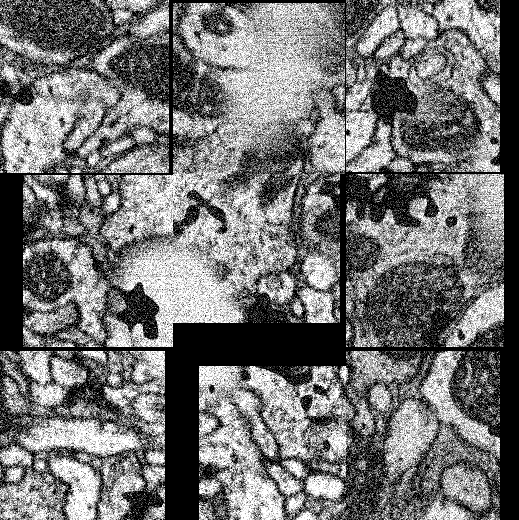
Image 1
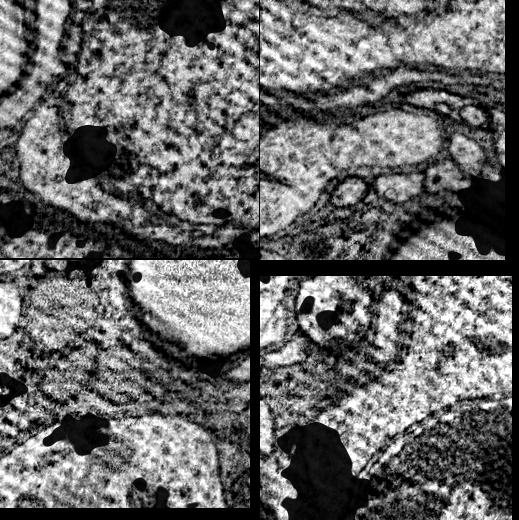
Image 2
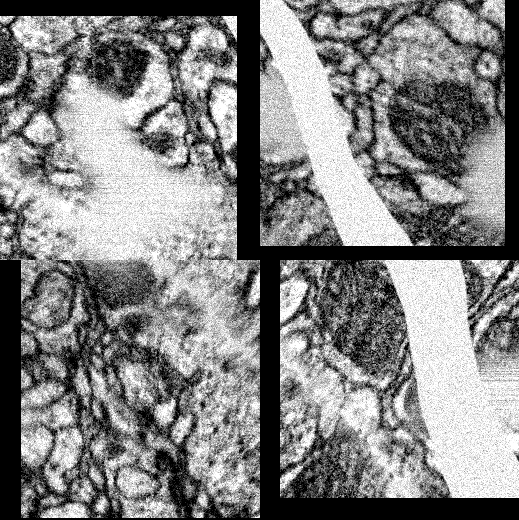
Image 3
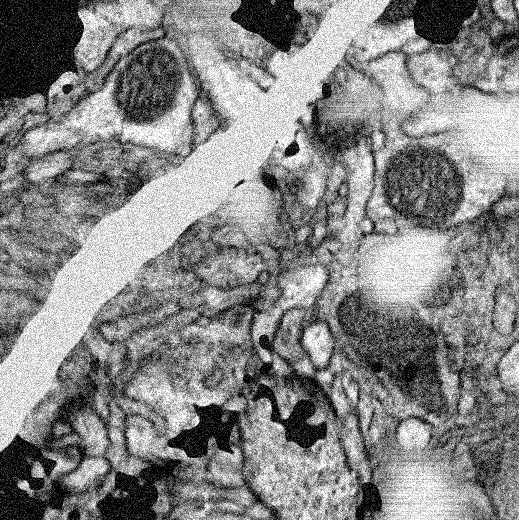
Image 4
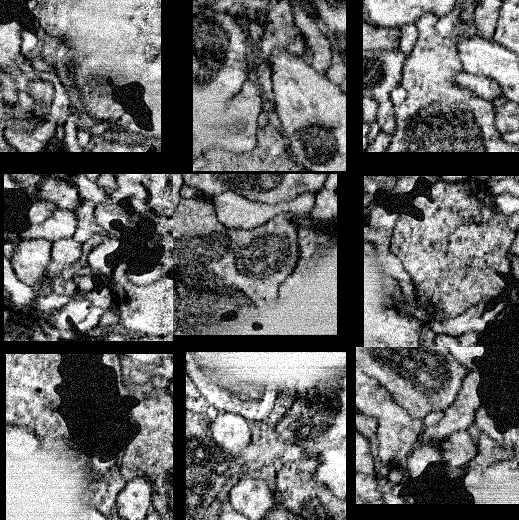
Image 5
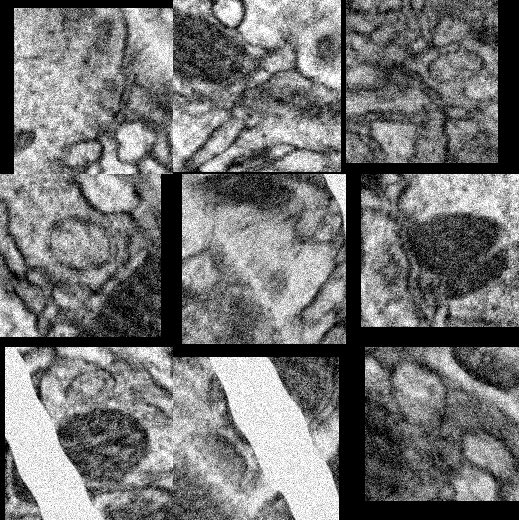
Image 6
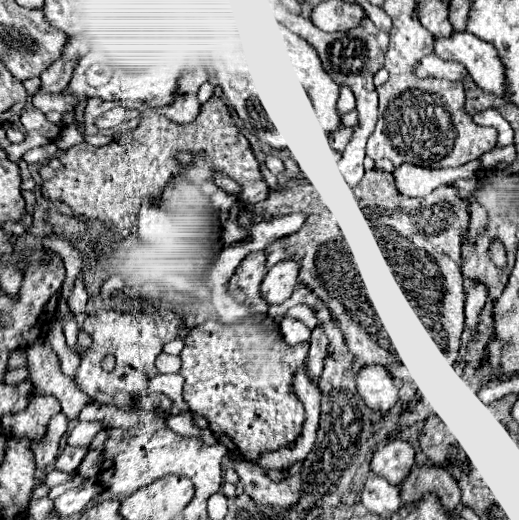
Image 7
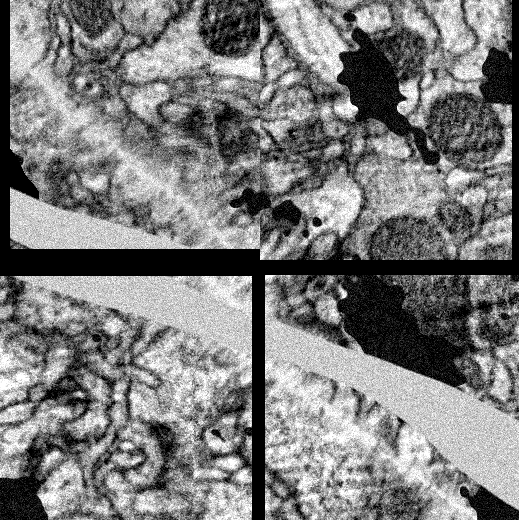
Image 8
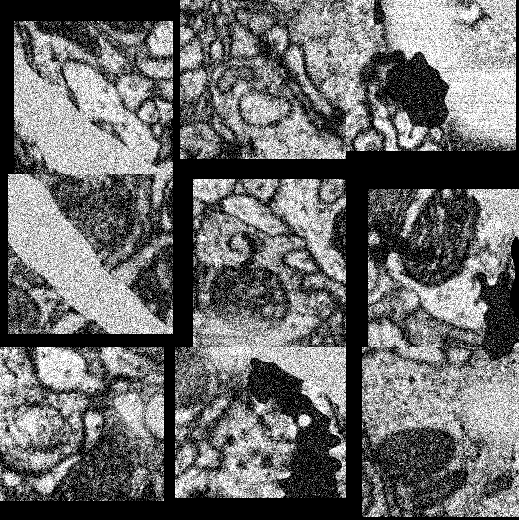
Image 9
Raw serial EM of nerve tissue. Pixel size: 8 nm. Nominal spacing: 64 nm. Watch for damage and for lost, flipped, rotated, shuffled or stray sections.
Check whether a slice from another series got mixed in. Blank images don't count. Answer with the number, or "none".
2

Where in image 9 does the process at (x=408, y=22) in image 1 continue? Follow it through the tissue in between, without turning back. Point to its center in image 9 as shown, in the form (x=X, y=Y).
(x=252, y=211)

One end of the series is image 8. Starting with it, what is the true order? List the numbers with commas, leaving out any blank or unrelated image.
8, 4, 7, 5, 3, 9, 6, 1

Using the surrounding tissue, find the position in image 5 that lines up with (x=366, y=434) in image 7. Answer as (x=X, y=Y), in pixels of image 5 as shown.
(x=222, y=468)

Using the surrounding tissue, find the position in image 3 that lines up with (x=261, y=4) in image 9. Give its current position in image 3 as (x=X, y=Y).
(x=148, y=369)

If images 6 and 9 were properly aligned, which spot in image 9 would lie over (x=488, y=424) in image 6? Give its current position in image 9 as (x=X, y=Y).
(x=398, y=317)

